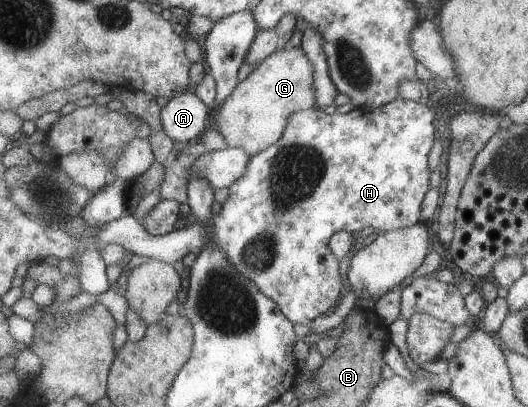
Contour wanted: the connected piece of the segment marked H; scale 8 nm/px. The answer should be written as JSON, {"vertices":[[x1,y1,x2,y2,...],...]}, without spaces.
{"vertices":[[397,98,394,102,388,103,386,106,380,108,368,109,366,107,355,107,352,111,344,115,340,115,340,113,337,112,333,115,328,115,322,108,316,108,315,106,308,110,298,111,290,117,285,133,277,143,274,143,274,145,258,153,256,156,251,157,246,172,230,187,229,191,231,193,228,200,222,205,222,209,215,214,215,217,208,224,202,224,197,221,195,224,188,227,179,226,177,230,167,235,154,236,142,226,142,223,140,223,136,217,132,217,131,215,125,215,112,224,107,224,100,230,92,230,82,214,75,219,55,220,54,222,44,223,55,230,60,229,66,231,70,233,70,235,74,235,74,237,94,234,95,238,102,240,103,243,119,244,132,254,138,254,147,258,155,258,172,264,183,260,192,251,202,251,202,249,205,249,205,245,210,242,211,246,217,246,219,249,222,249,222,251,228,255,228,258,239,268,239,271,244,274,245,277,252,279,265,295,274,299,274,301,280,305,282,312,292,323,308,326,308,323,314,321,316,317,330,313,336,307,346,289,346,286,342,283,340,261,330,250,330,243,335,234,339,232,356,233,362,231,362,229,366,229,366,227,373,228,377,233,384,233,391,230,408,228,422,221,423,204,425,203,425,196,430,190,430,177,432,177,433,170,428,155,430,155,433,144,437,138,434,114,434,110,432,110,429,105,421,105,420,103,401,98]]}

